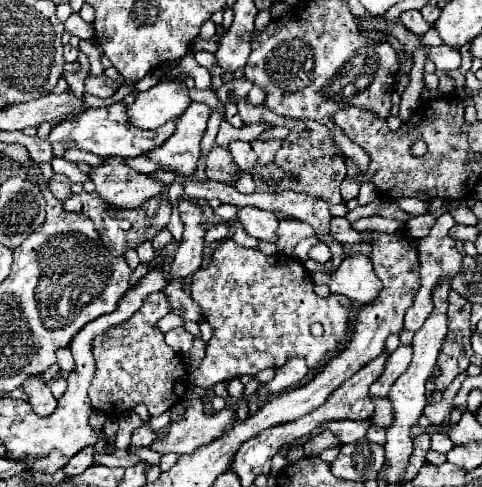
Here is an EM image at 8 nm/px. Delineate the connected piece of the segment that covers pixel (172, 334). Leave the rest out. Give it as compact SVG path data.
M185 328L169 330L169 332L165 334L165 340L167 340L167 344L169 344L177 354L185 354L185 352L193 346L193 336L191 336Z

